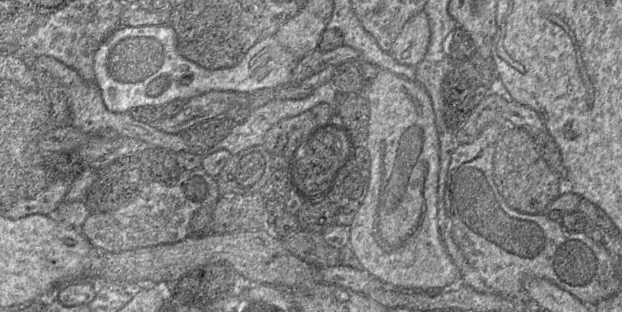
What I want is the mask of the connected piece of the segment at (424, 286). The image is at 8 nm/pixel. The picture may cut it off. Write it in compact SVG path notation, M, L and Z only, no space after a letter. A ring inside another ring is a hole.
M380 69L374 80L363 88L363 95L369 106L369 120L367 127L367 138L364 143L370 156L370 178L366 196L359 209L355 212L353 221L349 226L350 237L348 246L358 259L363 270L380 280L384 284L401 290L440 291L455 286L460 282L460 273L442 241L438 226L438 173L439 173L439 140L435 125L435 115L431 99L424 87L416 80L401 78L392 72Z

